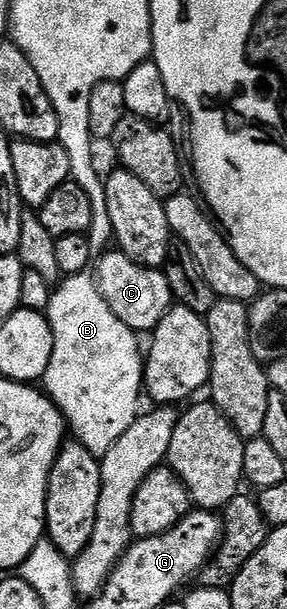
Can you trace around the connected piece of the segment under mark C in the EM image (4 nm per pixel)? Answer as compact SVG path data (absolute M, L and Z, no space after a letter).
M112 249L108 255L100 257L99 264L96 265L95 271L93 270L93 278L101 297L107 302L111 312L130 331L136 333L154 332L161 317L165 317L165 313L173 306L169 283L162 270L134 263L129 256L118 249Z

